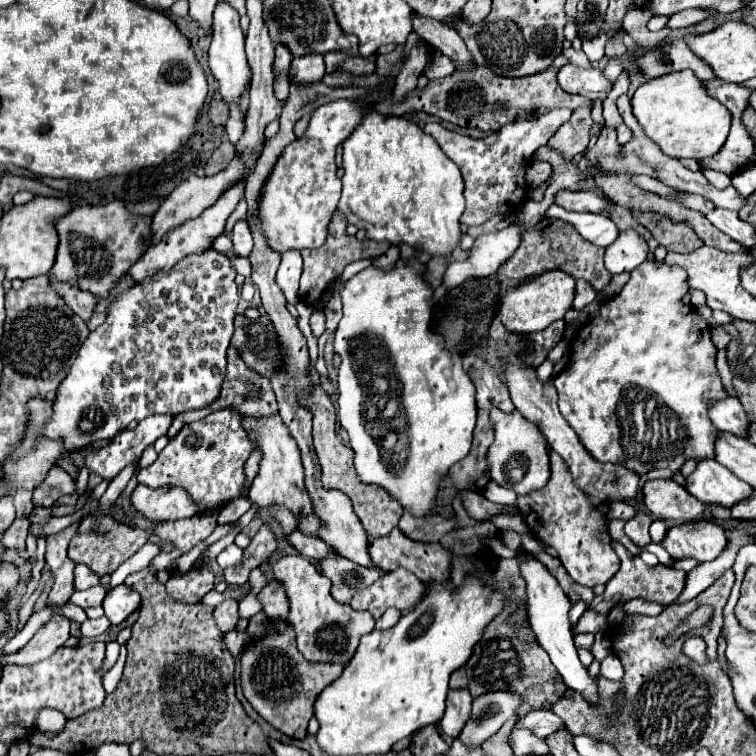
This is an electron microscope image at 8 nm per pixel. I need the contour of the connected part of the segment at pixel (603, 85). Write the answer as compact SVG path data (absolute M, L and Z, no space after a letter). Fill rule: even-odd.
M566 65L558 71L558 83L568 93L578 95L606 95L612 89L612 83L604 77L600 69L582 69L576 65Z

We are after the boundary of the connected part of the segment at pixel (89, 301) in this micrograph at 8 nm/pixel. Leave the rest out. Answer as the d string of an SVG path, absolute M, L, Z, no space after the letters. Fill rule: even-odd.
M54 279L54 289L66 299L66 303L70 303L70 309L74 313L78 313L84 321L88 321L94 313L96 307L96 297L88 295L86 291L80 291L76 287L70 287L68 283L60 283Z

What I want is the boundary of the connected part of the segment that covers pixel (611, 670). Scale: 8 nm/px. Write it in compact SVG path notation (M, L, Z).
M608 655L604 661L602 661L602 669L600 669L600 675L610 679L610 681L620 681L624 676L624 669L620 659L616 655Z

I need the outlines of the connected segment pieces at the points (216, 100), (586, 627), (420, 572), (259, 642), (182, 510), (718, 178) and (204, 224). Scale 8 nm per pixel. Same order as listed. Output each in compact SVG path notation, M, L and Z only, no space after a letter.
M214 93L212 101L210 101L210 109L208 109L208 115L210 115L210 121L214 127L224 127L228 117L230 117L230 111L228 111L228 103L222 99L220 93Z
M586 611L582 615L582 619L578 621L578 627L574 629L574 633L580 633L580 631L600 631L606 623L608 623L608 617L598 615L594 611Z
M394 529L388 537L380 537L380 539L370 537L368 547L370 547L370 557L372 557L372 561L374 561L374 565L378 569L394 571L398 567L404 567L404 569L412 571L424 583L428 583L430 579L434 579L434 581L446 581L450 577L452 553L446 551L440 543L416 543L416 541L408 539L400 529Z
M272 621L268 635L264 639L254 639L246 647L240 657L240 667L244 697L260 717L292 739L306 737L308 721L314 717L314 703L318 695L324 687L334 683L344 669L334 663L306 663L302 653L296 649L296 633L286 621Z
M140 483L132 493L132 505L152 523L192 517L198 511L198 505L182 487L170 485L152 489Z
M702 171L706 177L708 177L708 181L714 185L714 187L718 187L718 189L726 189L728 185L730 185L730 177L728 175L724 175L724 173L718 173L718 171Z
M240 179L238 183L234 183L232 187L228 187L212 207L208 207L206 211L202 211L198 217L188 219L188 221L182 223L180 227L170 229L170 231L162 237L162 241L158 241L154 247L150 247L150 249L148 249L148 251L146 251L146 253L144 253L134 265L132 265L132 269L130 269L128 275L130 275L136 283L140 283L140 281L144 281L146 277L156 275L158 271L170 271L178 261L182 261L182 259L188 257L188 255L204 253L204 251L212 249L214 239L216 239L218 235L224 233L226 219L228 219L230 213L236 209L238 201L244 197L244 185L246 185L246 181Z

